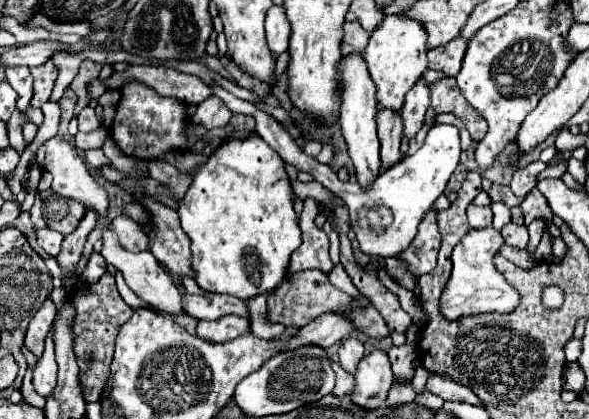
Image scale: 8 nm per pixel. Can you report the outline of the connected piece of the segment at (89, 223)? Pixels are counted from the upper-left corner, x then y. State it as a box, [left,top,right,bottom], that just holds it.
[57,210,97,272]

